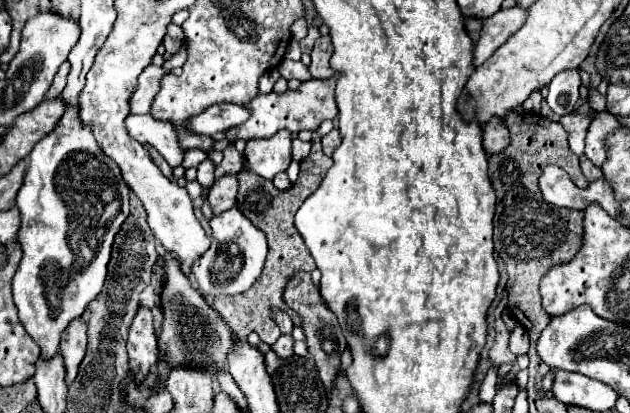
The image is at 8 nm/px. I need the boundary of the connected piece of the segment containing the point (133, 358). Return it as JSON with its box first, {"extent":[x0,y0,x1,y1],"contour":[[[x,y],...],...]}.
{"extent":[128,306,158,380],"contour":[[[140,306],[128,334],[128,356],[130,372],[142,380],[158,360],[158,340],[154,330],[152,310]]]}

